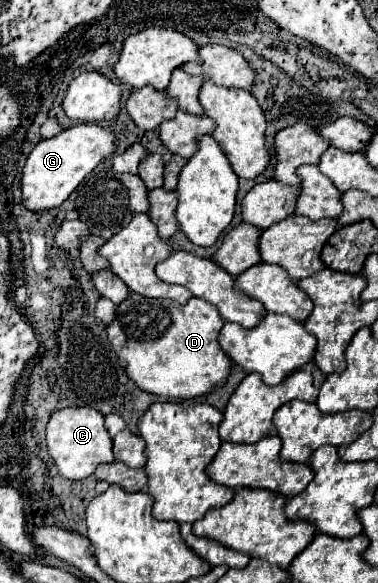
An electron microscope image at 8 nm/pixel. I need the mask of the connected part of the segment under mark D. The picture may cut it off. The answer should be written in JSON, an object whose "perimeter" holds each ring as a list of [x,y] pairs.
{"perimeter":[[[129,293],[129,297],[117,307],[115,319],[107,325],[107,339],[115,355],[121,361],[125,361],[127,377],[139,389],[153,395],[161,395],[161,397],[189,399],[189,397],[199,397],[213,391],[229,375],[231,361],[217,343],[221,325],[223,325],[223,319],[219,311],[211,303],[205,303],[203,299],[191,297],[185,305],[181,305],[173,299],[149,299],[139,293]]]}

